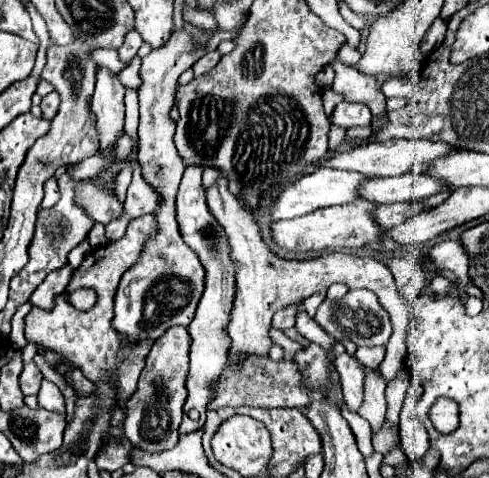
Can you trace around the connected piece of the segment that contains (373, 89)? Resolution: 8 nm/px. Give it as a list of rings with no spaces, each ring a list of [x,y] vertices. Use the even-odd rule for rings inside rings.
[[[338,58],[332,62],[337,62],[332,91],[342,95],[346,101],[368,105],[376,117],[386,117],[386,95],[380,91],[378,81],[374,77],[364,77],[364,73],[344,65]]]

